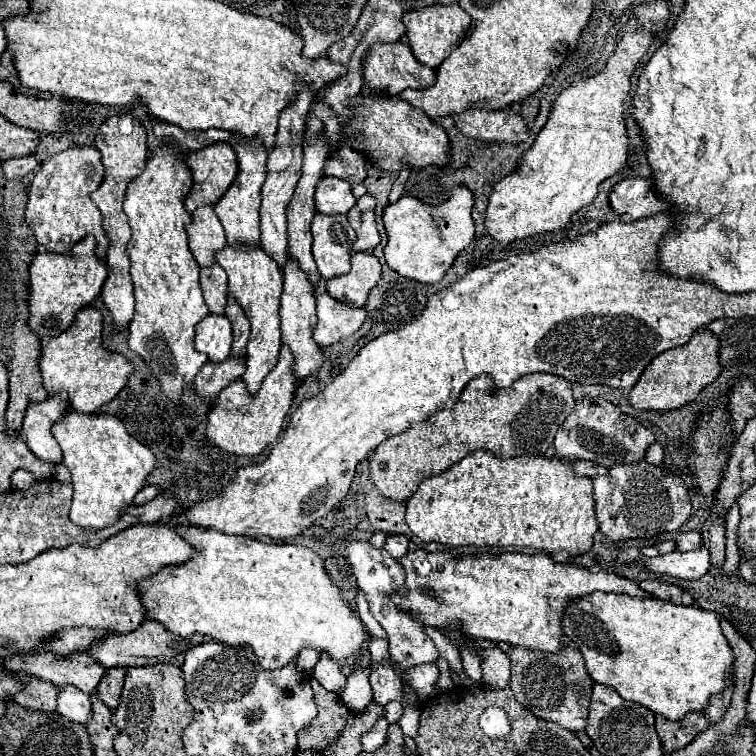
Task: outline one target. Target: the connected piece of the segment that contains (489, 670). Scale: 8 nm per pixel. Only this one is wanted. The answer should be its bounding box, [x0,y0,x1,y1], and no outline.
[483,649,509,689]

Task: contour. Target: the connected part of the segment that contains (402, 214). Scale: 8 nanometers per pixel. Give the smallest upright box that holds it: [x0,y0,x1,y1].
[383,185,475,283]

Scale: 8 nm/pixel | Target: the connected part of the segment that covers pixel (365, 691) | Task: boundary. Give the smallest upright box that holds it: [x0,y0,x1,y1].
[341,667,373,711]

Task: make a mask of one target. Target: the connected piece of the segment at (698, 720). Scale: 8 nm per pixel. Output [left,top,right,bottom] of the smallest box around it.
[655,713,709,755]

